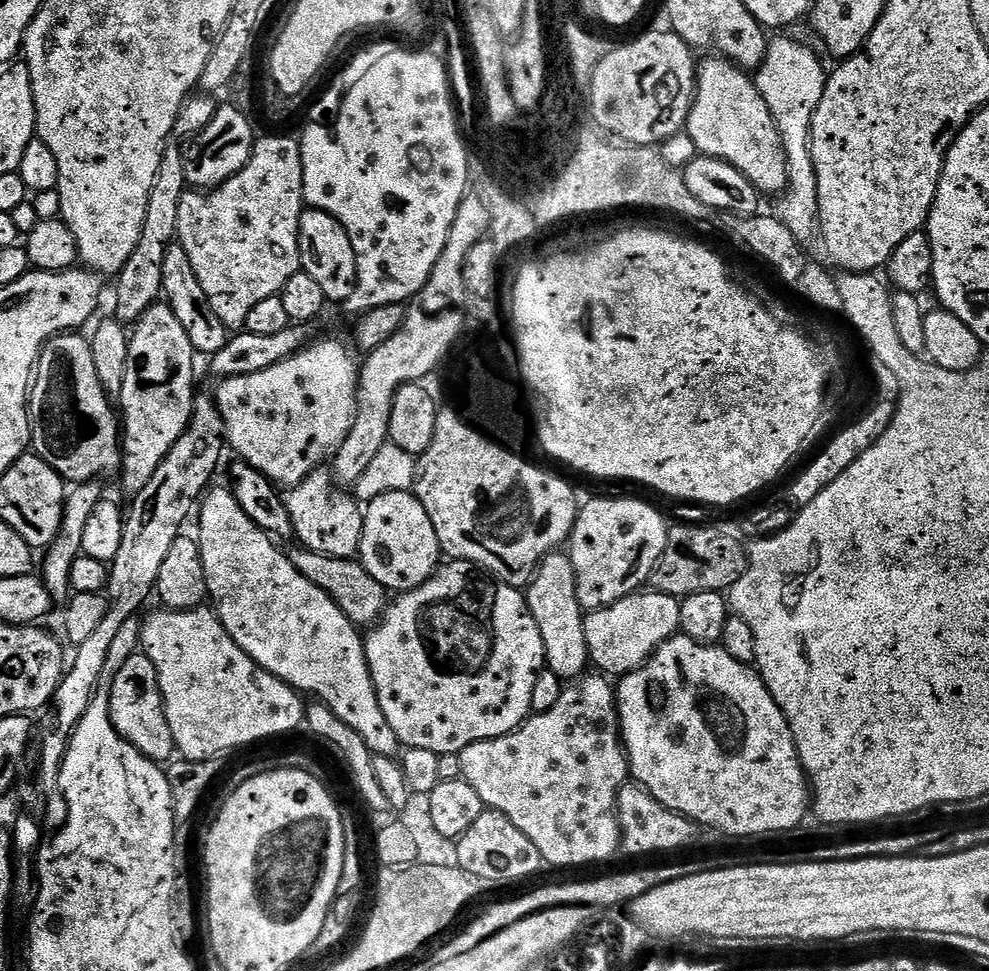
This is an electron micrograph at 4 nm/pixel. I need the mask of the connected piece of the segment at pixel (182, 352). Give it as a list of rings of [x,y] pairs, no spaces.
[[[166,302],[155,303],[142,314],[131,329],[128,345],[130,358],[126,358],[126,378],[118,397],[126,409],[122,412],[122,473],[125,486],[137,494],[151,482],[154,472],[188,428],[198,353]]]

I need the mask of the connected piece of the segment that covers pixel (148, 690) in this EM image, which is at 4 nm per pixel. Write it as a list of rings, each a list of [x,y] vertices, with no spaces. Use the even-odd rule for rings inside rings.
[[[132,656],[130,662],[126,662],[126,666],[122,666],[122,670],[116,672],[116,677],[112,680],[110,714],[112,724],[144,756],[149,756],[157,762],[165,762],[164,760],[174,756],[176,743],[172,737],[170,722],[166,718],[164,696],[160,693],[159,673],[148,656]]]

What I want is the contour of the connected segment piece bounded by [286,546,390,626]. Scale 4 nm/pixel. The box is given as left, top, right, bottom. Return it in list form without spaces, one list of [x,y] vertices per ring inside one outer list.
[[[303,546],[295,547],[287,549],[286,552],[292,565],[303,576],[310,578],[310,582],[314,582],[314,586],[326,590],[326,594],[330,594],[330,598],[334,598],[334,602],[352,619],[353,624],[372,626],[383,617],[390,603],[390,592],[370,576],[359,559],[343,560],[326,554],[310,552]]]

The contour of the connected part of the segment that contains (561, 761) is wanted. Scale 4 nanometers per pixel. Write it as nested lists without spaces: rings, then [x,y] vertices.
[[[581,675],[571,681],[563,689],[561,697],[554,706],[550,706],[545,712],[536,712],[530,715],[519,728],[516,728],[510,734],[499,736],[493,740],[474,742],[470,746],[466,746],[466,750],[460,752],[461,777],[463,780],[470,782],[470,786],[474,786],[474,790],[478,790],[478,798],[482,798],[482,802],[491,811],[506,814],[506,818],[510,818],[510,822],[514,822],[514,826],[518,826],[518,830],[522,830],[522,834],[526,834],[526,838],[530,838],[530,842],[534,842],[534,846],[538,846],[540,859],[545,865],[553,864],[556,868],[580,868],[583,864],[600,864],[603,860],[610,859],[619,848],[620,850],[622,848],[622,820],[617,813],[617,800],[620,791],[623,790],[626,781],[629,779],[630,761],[622,739],[618,692],[613,681],[607,675],[588,675]]]

